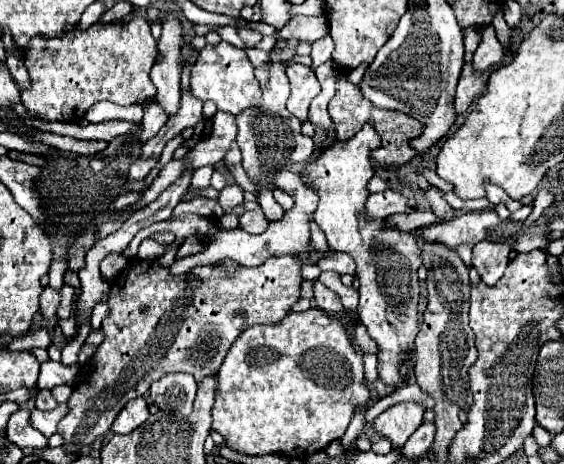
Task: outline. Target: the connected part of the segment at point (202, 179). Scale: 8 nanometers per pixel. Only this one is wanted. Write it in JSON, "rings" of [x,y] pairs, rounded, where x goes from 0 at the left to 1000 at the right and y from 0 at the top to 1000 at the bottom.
{"rings":[[[353,360],[346,373],[342,373],[342,386],[339,386],[339,399],[335,399],[335,412],[346,412],[349,425],[360,407],[374,403],[371,390],[374,390],[374,373],[378,373],[378,360]]]}

